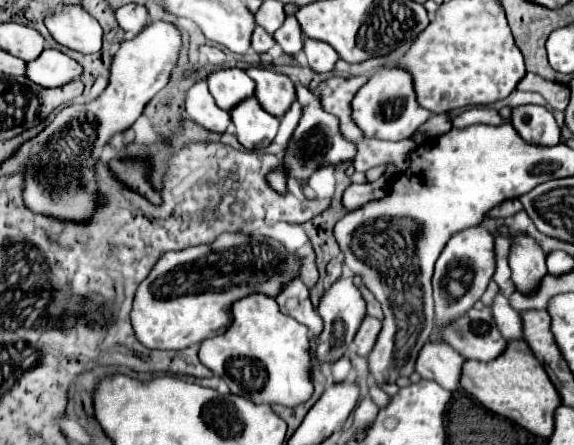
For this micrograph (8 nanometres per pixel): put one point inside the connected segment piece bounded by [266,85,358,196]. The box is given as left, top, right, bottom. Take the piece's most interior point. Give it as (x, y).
(317, 139)

